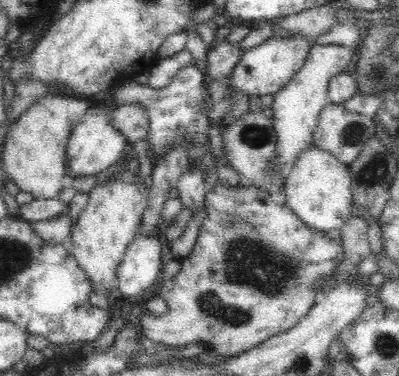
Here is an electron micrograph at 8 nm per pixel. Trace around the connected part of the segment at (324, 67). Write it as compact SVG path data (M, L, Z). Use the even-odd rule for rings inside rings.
M315 44L309 48L307 59L301 69L292 77L291 81L281 87L274 94L274 103L271 109L274 112L272 125L277 136L276 157L274 165L280 169L280 173L287 177L288 171L295 165L294 161L301 151L309 149L313 142L313 131L317 126L321 111L329 104L328 87L329 79L341 71L347 70L353 54L351 48L337 44Z

